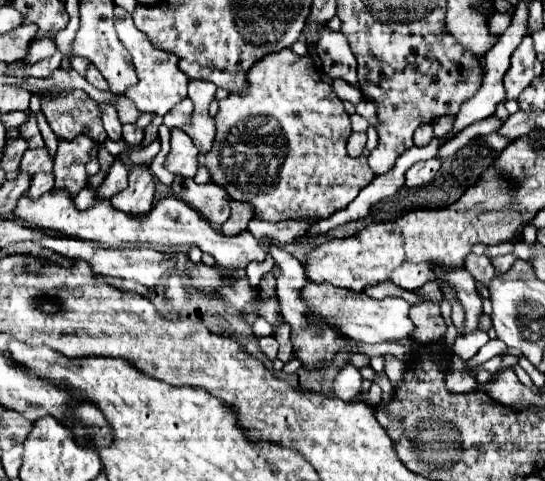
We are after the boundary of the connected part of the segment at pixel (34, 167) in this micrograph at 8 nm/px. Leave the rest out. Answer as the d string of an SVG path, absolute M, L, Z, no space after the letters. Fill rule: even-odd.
M35 148L27 150L21 160L21 170L35 174L35 172L51 172L53 170L53 158L49 156L47 148Z

